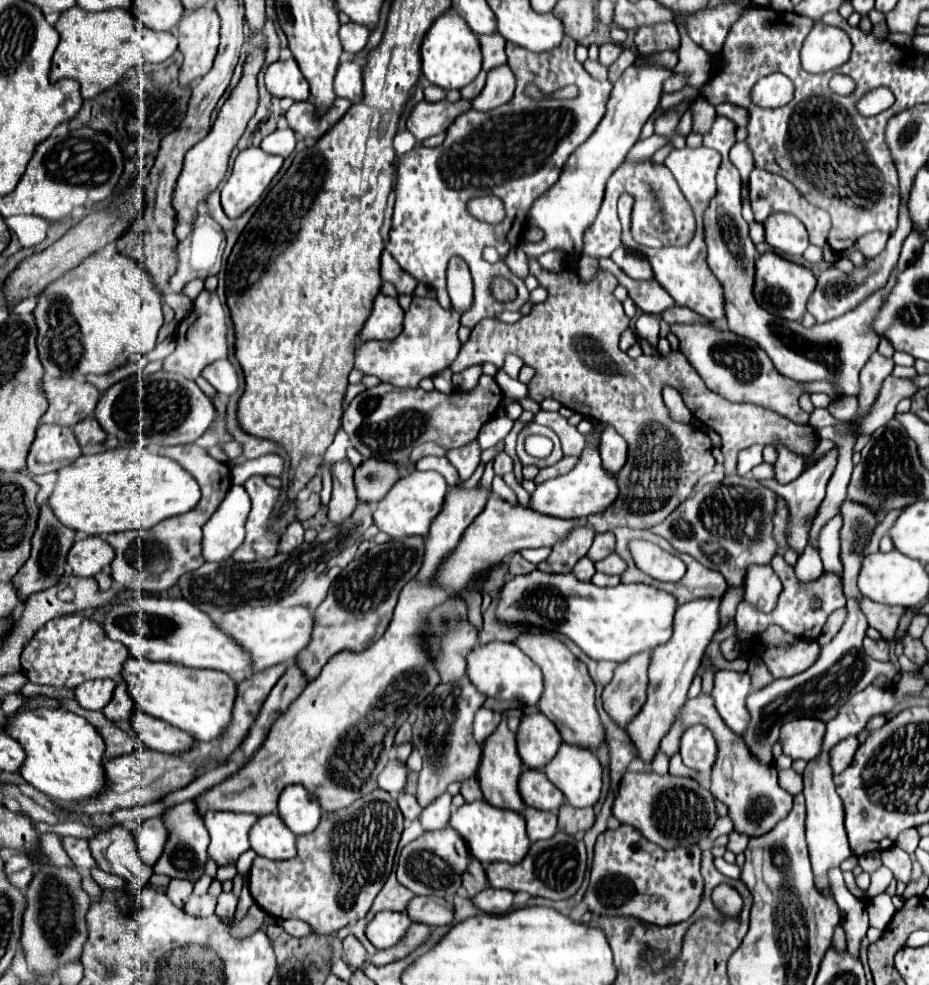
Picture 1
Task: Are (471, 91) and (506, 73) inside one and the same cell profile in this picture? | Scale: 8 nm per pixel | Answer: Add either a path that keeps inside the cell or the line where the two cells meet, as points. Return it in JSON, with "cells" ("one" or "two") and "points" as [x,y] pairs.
{"cells":"two","points":[[471,100],[475,99],[475,97],[477,97],[477,95],[481,93],[483,87],[486,85],[486,72]]}

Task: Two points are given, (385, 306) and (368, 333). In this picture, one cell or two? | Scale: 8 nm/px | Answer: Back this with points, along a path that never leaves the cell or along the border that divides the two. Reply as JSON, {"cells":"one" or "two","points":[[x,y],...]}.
{"cells":"one","points":[[382,321]]}

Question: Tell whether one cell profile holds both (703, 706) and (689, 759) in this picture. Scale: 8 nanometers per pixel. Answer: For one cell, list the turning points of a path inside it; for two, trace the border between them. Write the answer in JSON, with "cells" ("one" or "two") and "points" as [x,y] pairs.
{"cells":"two","points":[[679,752],[681,735],[691,725],[704,725],[704,727],[711,730],[715,741]]}

